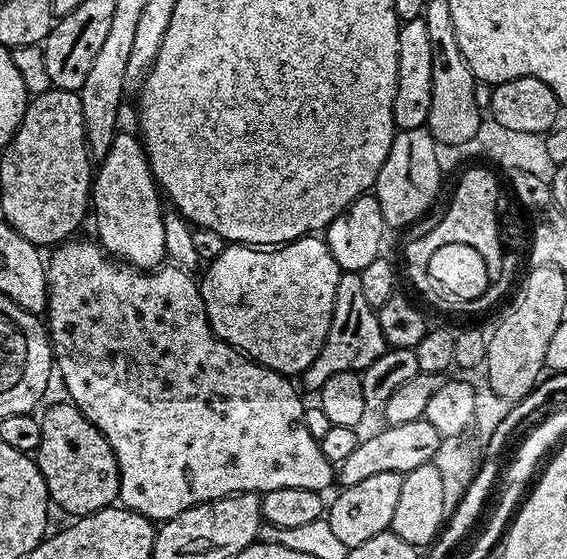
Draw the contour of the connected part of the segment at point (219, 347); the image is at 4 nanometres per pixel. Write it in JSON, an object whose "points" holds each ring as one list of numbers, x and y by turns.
{"points":[[68,240,59,243,50,251,46,259,47,268,47,308,45,325,51,340,53,362,57,374,63,377,63,386,67,389,66,397,75,403,86,418,109,440,109,448,113,448,113,456,119,469,118,501,124,510,132,510,141,516,150,518,156,524,168,522,173,516,188,510,196,502,212,502,230,494,258,494,277,488,309,488,310,490,326,491,330,482,337,478,336,467,321,452,319,440,310,435,303,423,305,402,299,399,300,391,290,377,270,370,257,362,252,362,246,354,222,342,213,332,207,319,205,304,201,300,199,282,188,271,179,266,164,264,158,270,140,272,128,268,112,258,98,241,75,242]]}

